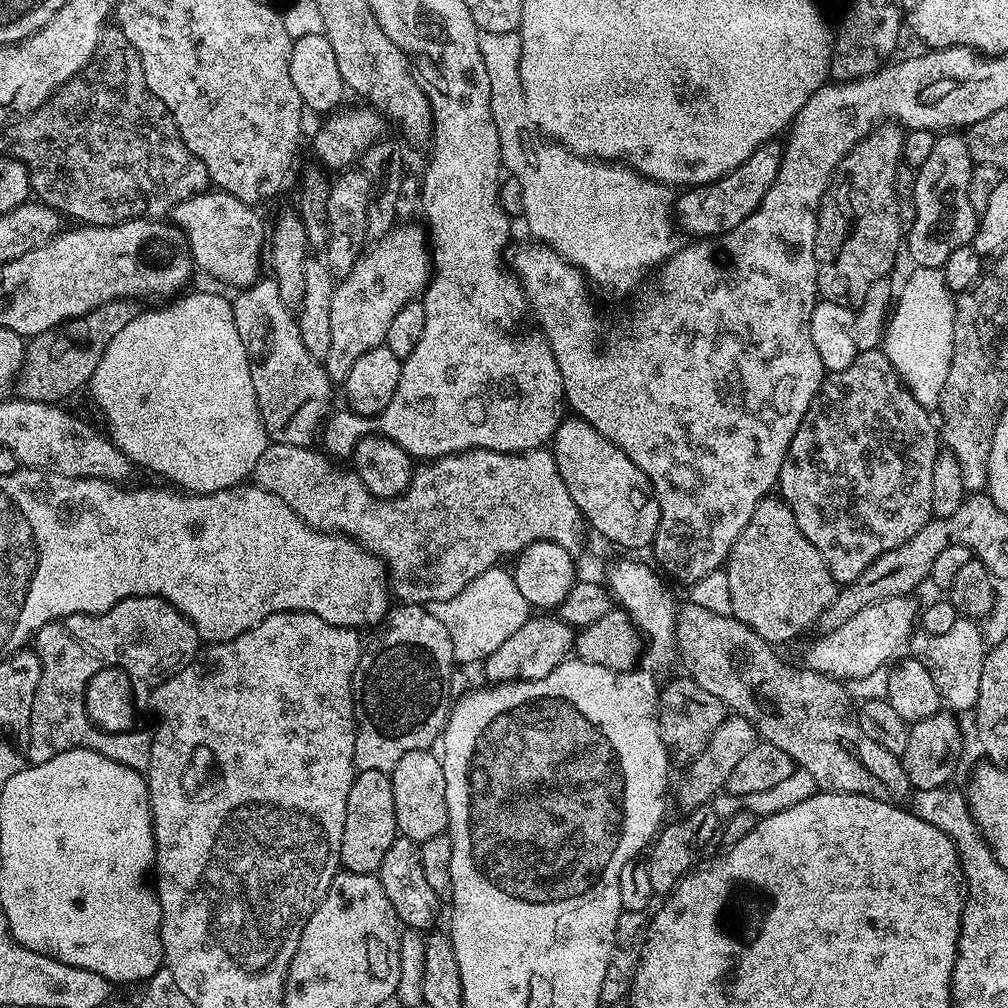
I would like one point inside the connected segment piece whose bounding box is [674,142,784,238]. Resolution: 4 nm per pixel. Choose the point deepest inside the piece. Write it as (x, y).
(706, 211)

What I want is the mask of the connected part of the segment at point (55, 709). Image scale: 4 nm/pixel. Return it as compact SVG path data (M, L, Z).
M131 596L118 602L110 610L86 616L67 616L61 620L51 620L46 626L36 631L34 651L40 660L40 681L34 694L34 706L30 710L30 742L28 743L28 760L41 764L53 760L71 748L83 750L89 748L110 758L115 764L124 764L133 773L144 774L148 771L153 737L135 736L134 726L120 730L110 730L94 720L88 708L88 692L92 682L104 672L118 672L128 684L130 698L130 723L135 725L144 716L144 707L150 704L152 691L163 684L168 677L180 668L192 663L201 651L202 641L191 624L180 611L160 596Z

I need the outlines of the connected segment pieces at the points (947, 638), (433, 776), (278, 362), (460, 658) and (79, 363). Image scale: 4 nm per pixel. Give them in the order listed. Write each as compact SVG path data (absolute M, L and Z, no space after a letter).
M957 618L947 634L929 636L923 641L924 665L928 667L930 678L934 678L934 686L938 686L941 701L956 714L971 713L978 702L978 690L982 686L982 662L986 651L980 627L979 623Z
M427 748L410 750L410 754L402 754L402 758L398 758L390 773L394 786L396 831L417 846L435 836L445 835L448 830L446 774L441 757L434 753Z
M261 279L237 296L240 297L232 300L234 324L238 326L238 334L246 346L250 378L254 382L258 410L269 441L303 448L315 445L334 408L332 377L328 375L325 365L315 360L310 350L306 350L300 333L300 321L293 309L278 298L275 280Z
M502 568L484 571L446 602L430 602L424 606L428 614L446 627L457 665L484 661L530 618L529 604L519 593L511 573Z
M111 300L76 320L68 320L59 328L51 328L42 334L31 337L24 350L24 365L20 367L20 375L14 381L14 392L21 400L33 400L43 404L64 402L80 387L87 385L92 379L98 362L102 362L102 354L106 354L106 346L138 315L138 308L133 301Z

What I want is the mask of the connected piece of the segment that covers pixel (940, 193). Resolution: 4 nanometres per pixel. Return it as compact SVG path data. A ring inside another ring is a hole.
M960 134L936 136L926 162L915 169L914 222L906 228L906 256L918 268L943 269L946 258L972 243L978 213L970 206L970 174L974 161Z

